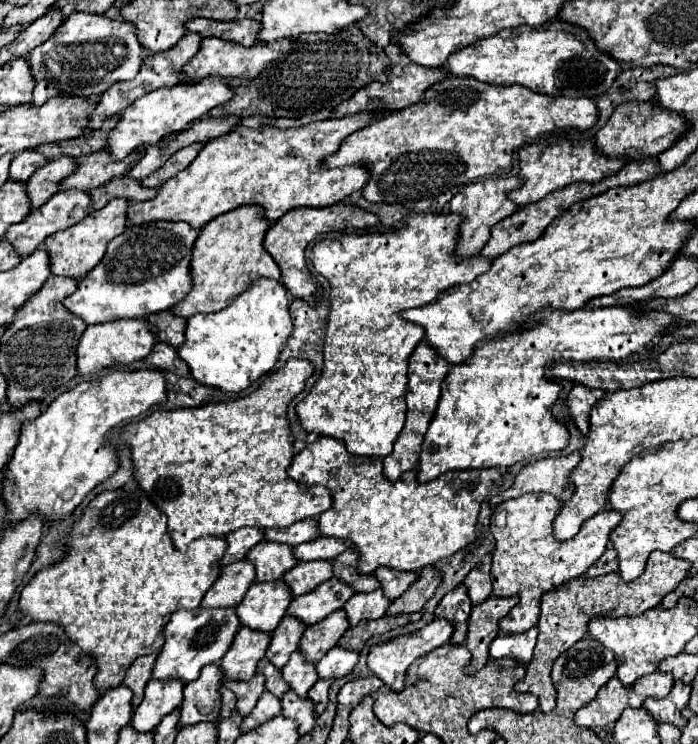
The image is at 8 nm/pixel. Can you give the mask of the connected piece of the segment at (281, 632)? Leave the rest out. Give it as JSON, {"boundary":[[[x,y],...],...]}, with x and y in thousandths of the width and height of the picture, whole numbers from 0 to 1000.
{"boundary":[[[407,828],[398,839],[398,844],[390,849],[390,860],[387,860],[387,868],[381,874],[381,884],[395,895],[395,898],[404,898],[415,879],[427,871],[427,863],[433,858],[433,849],[438,847],[438,841],[418,831],[418,828]]]}

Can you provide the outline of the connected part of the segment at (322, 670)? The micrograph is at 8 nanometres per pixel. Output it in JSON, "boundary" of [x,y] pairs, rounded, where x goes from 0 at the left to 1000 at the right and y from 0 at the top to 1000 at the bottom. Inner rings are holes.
{"boundary":[[[487,868],[476,871],[456,892],[453,903],[458,914],[481,914],[493,906],[501,906],[513,890],[513,879],[504,874],[493,874]]]}

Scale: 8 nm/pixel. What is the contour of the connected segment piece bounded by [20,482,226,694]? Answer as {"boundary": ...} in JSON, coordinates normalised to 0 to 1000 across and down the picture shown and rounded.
{"boundary":[[[186,648],[183,656],[140,664],[109,702],[106,715],[92,720],[92,728],[97,728],[95,747],[54,766],[34,788],[29,798],[29,823],[43,828],[46,836],[74,836],[86,841],[120,879],[138,887],[140,903],[135,909],[135,925],[143,933],[172,922],[183,895],[198,882],[229,876],[235,866],[235,839],[241,839],[252,820],[278,820],[287,815],[289,801],[315,772],[315,750],[324,739],[324,726],[307,720],[284,723],[266,739],[252,739],[238,715],[235,688],[223,685],[192,648]]]}

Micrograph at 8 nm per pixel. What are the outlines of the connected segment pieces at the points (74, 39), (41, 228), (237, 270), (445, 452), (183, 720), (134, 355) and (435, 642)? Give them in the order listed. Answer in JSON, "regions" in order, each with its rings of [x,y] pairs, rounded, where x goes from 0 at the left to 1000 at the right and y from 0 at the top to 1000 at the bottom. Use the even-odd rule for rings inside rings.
{"regions":[[[[106,16],[100,19],[80,46],[74,46],[63,59],[57,59],[49,70],[43,70],[43,86],[46,86],[46,99],[52,108],[49,116],[49,142],[63,140],[74,129],[135,129],[146,126],[155,116],[160,116],[169,108],[186,108],[198,99],[203,83],[206,83],[209,67],[198,56],[195,48],[195,35],[181,27],[160,27],[149,19],[129,19],[129,16]]],[[[86,255],[80,258],[63,277],[46,282],[32,298],[17,301],[9,312],[9,320],[17,325],[17,331],[23,333],[23,339],[29,344],[40,344],[46,341],[72,315],[83,312],[83,309],[95,309],[97,304],[115,298],[117,293],[123,293],[123,288],[129,285],[129,274],[132,266],[126,258],[115,258],[115,255]]],[[[350,274],[338,282],[309,290],[289,309],[275,339],[275,390],[258,409],[246,414],[249,422],[272,427],[284,419],[309,419],[324,414],[335,398],[344,395],[361,376],[384,371],[401,376],[401,360],[393,347],[378,336],[375,323],[387,298],[378,293],[378,280]]],[[[880,411],[880,414],[854,414],[854,417],[822,417],[822,419],[779,419],[779,425],[768,425],[774,430],[774,435],[768,435],[765,441],[759,441],[756,446],[745,446],[745,449],[734,449],[734,452],[722,452],[722,457],[699,457],[699,462],[688,462],[688,473],[682,473],[682,478],[676,478],[676,484],[670,484],[670,489],[659,489],[659,495],[648,495],[636,513],[633,513],[633,532],[630,532],[630,540],[628,540],[628,548],[625,548],[625,556],[616,567],[616,575],[610,581],[610,589],[605,594],[605,608],[602,608],[602,621],[599,621],[599,648],[602,651],[610,651],[616,645],[625,645],[630,637],[642,634],[642,632],[688,632],[688,629],[716,629],[716,632],[725,632],[731,626],[736,626],[739,621],[748,621],[748,618],[756,618],[762,613],[774,613],[779,608],[802,608],[814,599],[814,578],[808,570],[802,570],[794,559],[791,559],[791,548],[799,538],[799,530],[802,530],[802,519],[791,511],[791,505],[785,505],[785,495],[794,489],[794,481],[822,481],[822,484],[848,484],[851,478],[865,478],[865,484],[894,484],[900,481],[903,476],[926,476],[928,468],[940,465],[946,460],[946,449],[960,438],[966,435],[968,430],[957,422],[940,422],[940,419],[923,419],[920,425],[914,419],[908,419],[905,414],[888,414],[888,411]]],[[[309,892],[289,898],[287,909],[275,914],[275,919],[264,922],[264,941],[258,946],[258,970],[255,978],[284,973],[284,970],[307,970],[309,960],[309,935],[312,935],[312,957],[315,957],[315,922],[318,906]]],[[[209,427],[192,430],[160,430],[149,435],[129,435],[115,454],[112,462],[112,500],[115,503],[135,503],[149,492],[178,492],[189,484],[203,484],[212,478],[218,465],[223,462],[223,446]]],[[[619,833],[616,839],[610,839],[607,844],[596,847],[593,852],[576,852],[570,858],[562,858],[550,866],[536,866],[530,871],[530,879],[527,879],[527,898],[562,927],[562,930],[573,930],[579,925],[579,906],[582,906],[582,898],[605,879],[613,879],[619,876],[622,871],[639,866],[648,855],[648,839],[639,836],[639,833]]]]}

